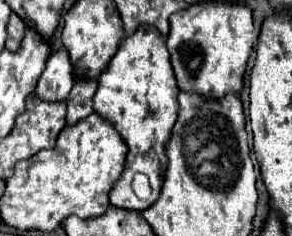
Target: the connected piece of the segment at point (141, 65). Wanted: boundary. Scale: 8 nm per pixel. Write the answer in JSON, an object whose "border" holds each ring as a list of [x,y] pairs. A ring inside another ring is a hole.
{"border":[[[141,28],[141,32],[127,36],[121,42],[119,52],[111,58],[111,64],[101,72],[99,90],[93,96],[95,112],[99,112],[103,118],[109,118],[109,122],[117,128],[117,132],[129,146],[125,172],[115,184],[117,188],[113,188],[109,194],[111,206],[143,212],[159,198],[167,170],[167,156],[163,148],[171,136],[171,128],[177,120],[179,110],[177,94],[179,88],[173,76],[173,66],[169,64],[169,50],[165,48],[165,38],[157,36],[157,32],[153,32],[151,28]],[[137,172],[149,176],[153,196],[147,200],[139,200],[131,188],[133,176]]]}

